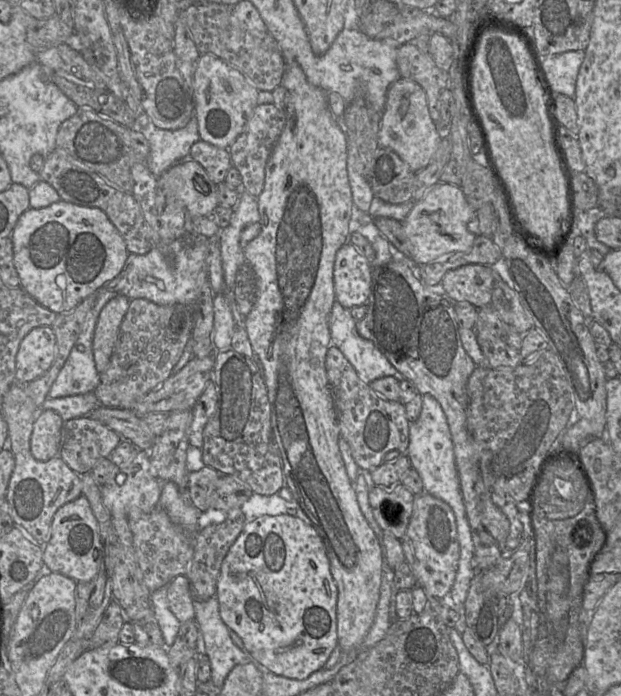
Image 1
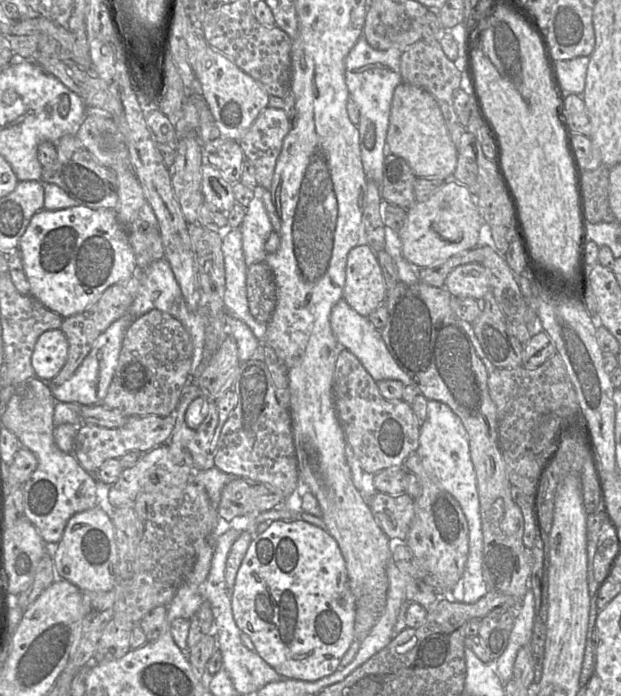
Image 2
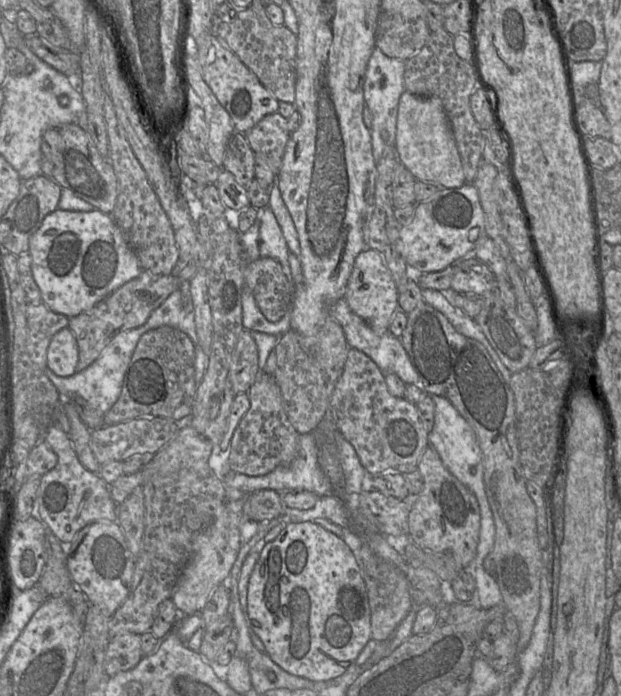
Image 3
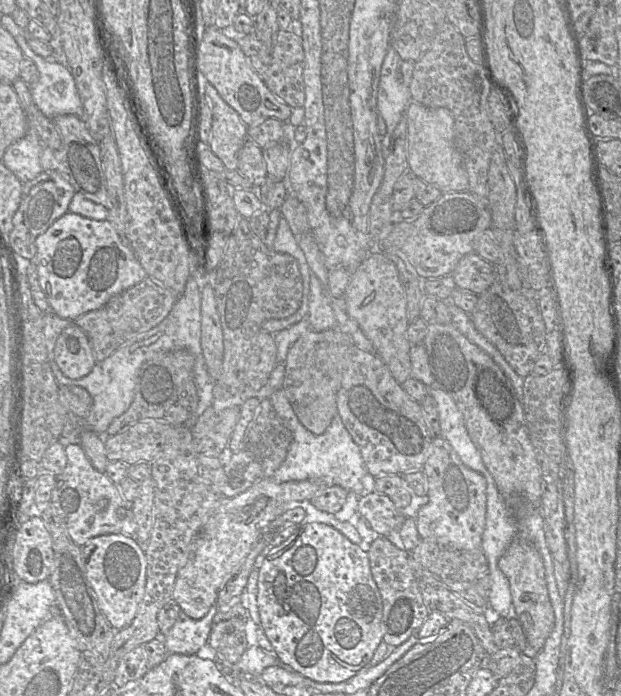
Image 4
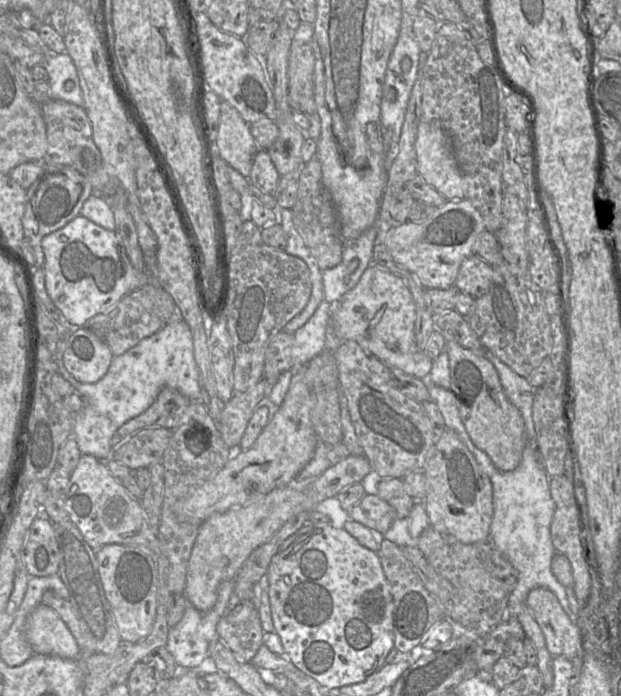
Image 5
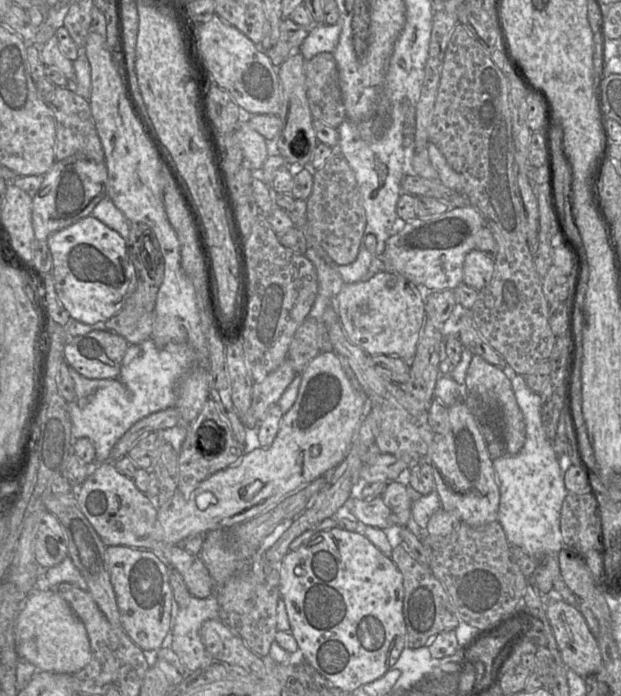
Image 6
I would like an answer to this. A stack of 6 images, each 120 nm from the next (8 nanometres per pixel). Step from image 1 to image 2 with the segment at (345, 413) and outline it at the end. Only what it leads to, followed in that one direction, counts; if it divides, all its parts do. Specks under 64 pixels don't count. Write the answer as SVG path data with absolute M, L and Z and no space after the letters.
M340 349L333 373L333 399L337 418L346 444L350 445L362 469L376 474L384 469L403 467L405 459L419 447L420 423L411 405L405 401L385 399L377 382L358 358L346 349Z

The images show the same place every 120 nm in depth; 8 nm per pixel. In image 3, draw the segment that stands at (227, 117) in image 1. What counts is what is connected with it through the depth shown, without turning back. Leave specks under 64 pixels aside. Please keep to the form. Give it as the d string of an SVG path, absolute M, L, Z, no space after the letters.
M214 35L199 39L197 61L203 79L227 110L236 132L246 133L264 116L278 112L279 100L231 50Z

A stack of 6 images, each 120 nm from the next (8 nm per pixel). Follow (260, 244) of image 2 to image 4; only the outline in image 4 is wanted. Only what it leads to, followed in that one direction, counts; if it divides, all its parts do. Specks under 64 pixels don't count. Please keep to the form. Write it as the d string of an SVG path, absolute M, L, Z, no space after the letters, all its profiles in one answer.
M283 217L281 218L277 227L272 250L278 253L288 254L296 259L302 276L303 296L309 296L311 270L306 261L304 252L298 245L286 219Z

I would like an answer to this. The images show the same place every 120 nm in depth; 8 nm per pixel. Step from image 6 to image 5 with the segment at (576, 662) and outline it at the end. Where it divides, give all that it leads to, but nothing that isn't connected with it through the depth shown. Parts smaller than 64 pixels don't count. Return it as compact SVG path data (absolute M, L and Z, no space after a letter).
M533 588L526 597L525 605L540 626L546 647L552 656L561 655L571 660L583 654L578 626L569 618L550 590Z

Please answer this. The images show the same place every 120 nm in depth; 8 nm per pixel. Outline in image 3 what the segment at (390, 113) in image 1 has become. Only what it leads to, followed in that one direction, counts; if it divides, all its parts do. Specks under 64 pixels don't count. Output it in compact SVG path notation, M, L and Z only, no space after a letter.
M407 90L402 93L394 146L399 161L416 180L434 184L439 189L459 188L467 183L451 126L438 97L418 96Z

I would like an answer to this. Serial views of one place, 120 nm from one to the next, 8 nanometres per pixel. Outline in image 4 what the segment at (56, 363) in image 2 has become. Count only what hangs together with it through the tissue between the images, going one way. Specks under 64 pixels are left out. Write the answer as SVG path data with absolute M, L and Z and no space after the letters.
M76 325L65 328L59 335L54 360L61 372L70 379L85 377L97 363L87 335Z

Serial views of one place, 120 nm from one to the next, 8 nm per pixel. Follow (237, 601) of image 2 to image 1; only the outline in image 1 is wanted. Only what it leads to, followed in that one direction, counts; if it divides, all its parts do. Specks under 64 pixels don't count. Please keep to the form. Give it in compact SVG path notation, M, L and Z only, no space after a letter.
M290 515L261 516L247 522L221 564L215 596L227 627L243 641L246 652L262 671L295 680L324 668L338 645L338 589L322 539L311 524Z

